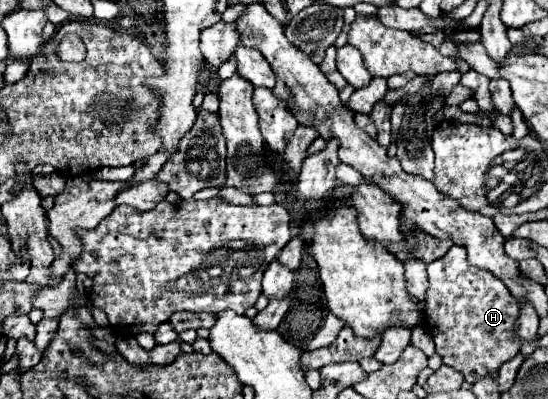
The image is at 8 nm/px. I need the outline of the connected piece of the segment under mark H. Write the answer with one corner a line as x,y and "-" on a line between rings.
452,245
444,257
428,265
428,279
430,287
424,299
424,323
426,329
432,333
435,352
442,357
442,363
458,369
466,381
476,383
488,373
494,373
502,363
510,361
520,353
520,339
514,335
514,321
518,317
518,301
514,295
496,279
490,271
472,267
466,259
466,249
460,245

